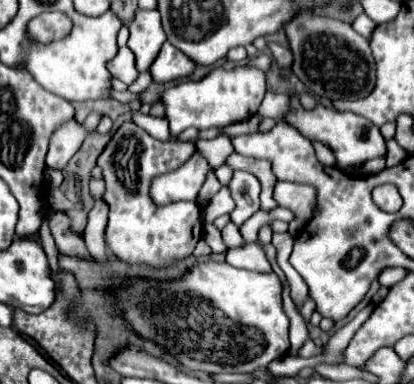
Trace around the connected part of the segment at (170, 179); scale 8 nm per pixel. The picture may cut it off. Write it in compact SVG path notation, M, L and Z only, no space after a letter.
M195 152L181 168L169 174L161 174L151 182L151 198L155 204L197 200L197 194L209 172L209 162L199 152Z

